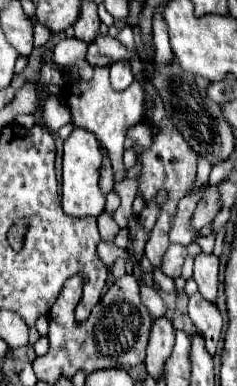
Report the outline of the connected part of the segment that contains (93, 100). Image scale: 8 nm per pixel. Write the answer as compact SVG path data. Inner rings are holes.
M95 67L95 77L91 81L77 79L73 83L67 83L65 87L69 89L67 107L71 111L73 125L95 133L101 139L101 145L109 151L109 159L111 159L113 171L115 171L115 181L123 179L125 177L125 167L123 167L125 131L127 131L127 127L141 123L145 117L141 85L137 81L133 81L125 91L113 91L113 87L109 85L109 67Z

